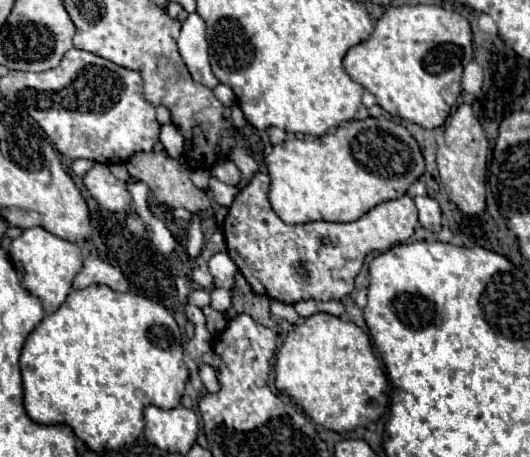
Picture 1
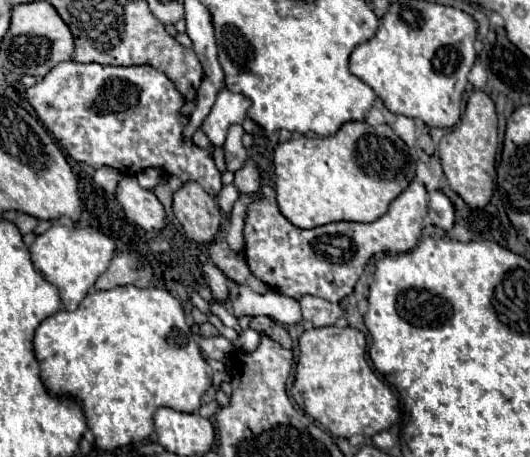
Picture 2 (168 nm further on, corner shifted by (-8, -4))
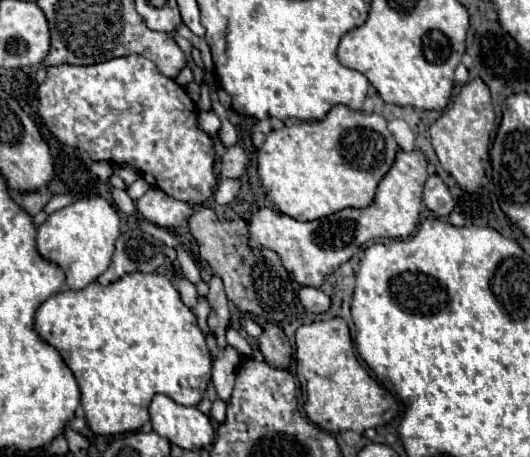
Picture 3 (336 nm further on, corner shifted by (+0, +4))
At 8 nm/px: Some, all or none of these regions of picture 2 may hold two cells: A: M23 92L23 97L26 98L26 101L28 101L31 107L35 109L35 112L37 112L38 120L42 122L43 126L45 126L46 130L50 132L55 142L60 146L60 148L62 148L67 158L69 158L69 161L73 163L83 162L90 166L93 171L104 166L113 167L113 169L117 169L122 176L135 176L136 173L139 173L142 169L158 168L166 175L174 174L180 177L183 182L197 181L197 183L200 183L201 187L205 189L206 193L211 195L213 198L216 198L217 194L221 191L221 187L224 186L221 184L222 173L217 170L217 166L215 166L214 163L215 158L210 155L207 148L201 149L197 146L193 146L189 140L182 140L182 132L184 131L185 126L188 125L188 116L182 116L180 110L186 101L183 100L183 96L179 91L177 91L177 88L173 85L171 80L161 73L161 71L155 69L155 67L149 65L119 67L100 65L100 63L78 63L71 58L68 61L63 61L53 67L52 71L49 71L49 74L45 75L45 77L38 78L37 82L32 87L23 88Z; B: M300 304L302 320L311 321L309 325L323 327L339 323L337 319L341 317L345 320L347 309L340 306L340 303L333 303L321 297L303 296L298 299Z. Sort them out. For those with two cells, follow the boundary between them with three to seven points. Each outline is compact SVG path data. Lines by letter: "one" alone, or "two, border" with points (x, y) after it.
A: one
B: one

